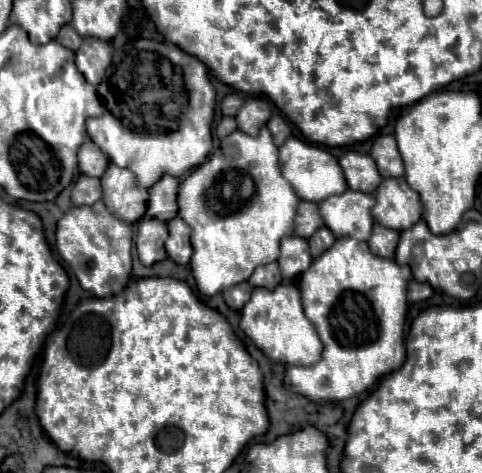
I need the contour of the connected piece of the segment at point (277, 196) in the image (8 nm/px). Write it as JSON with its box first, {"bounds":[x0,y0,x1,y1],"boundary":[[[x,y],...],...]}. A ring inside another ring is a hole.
{"bounds":[178,127,298,295],"boundary":[[[266,127],[260,129],[256,137],[250,137],[242,131],[234,131],[220,141],[220,145],[210,153],[206,163],[196,167],[178,189],[178,215],[190,225],[192,235],[190,243],[194,247],[192,253],[192,273],[200,293],[216,295],[236,285],[238,281],[246,281],[250,273],[258,265],[266,265],[278,259],[280,239],[294,233],[294,213],[298,207],[298,197],[290,183],[280,173],[278,147],[272,141],[272,135]]]}

